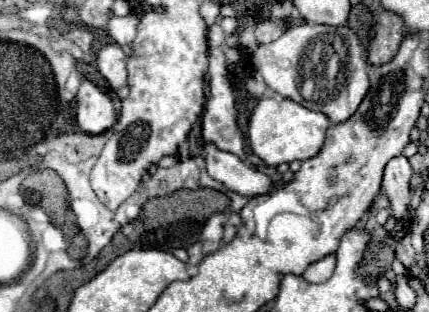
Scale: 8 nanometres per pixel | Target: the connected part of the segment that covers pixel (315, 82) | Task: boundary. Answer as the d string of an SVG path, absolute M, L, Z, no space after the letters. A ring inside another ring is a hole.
M301 23L299 27L297 25L289 27L277 41L259 45L255 49L253 53L255 69L263 75L265 83L275 93L287 99L293 99L311 111L325 113L331 123L343 123L351 117L351 113L355 113L355 109L359 107L359 103L363 101L369 89L367 61L361 49L361 41L359 41L359 47L355 43L353 61L351 59L341 61L343 71L337 77L333 77L333 73L331 75L323 73L323 49L327 45L325 35L337 35L337 33L345 35L343 31L351 31L351 29L345 25L343 27L331 27L331 25L309 27L309 23ZM351 67L353 67L353 75L351 75Z

